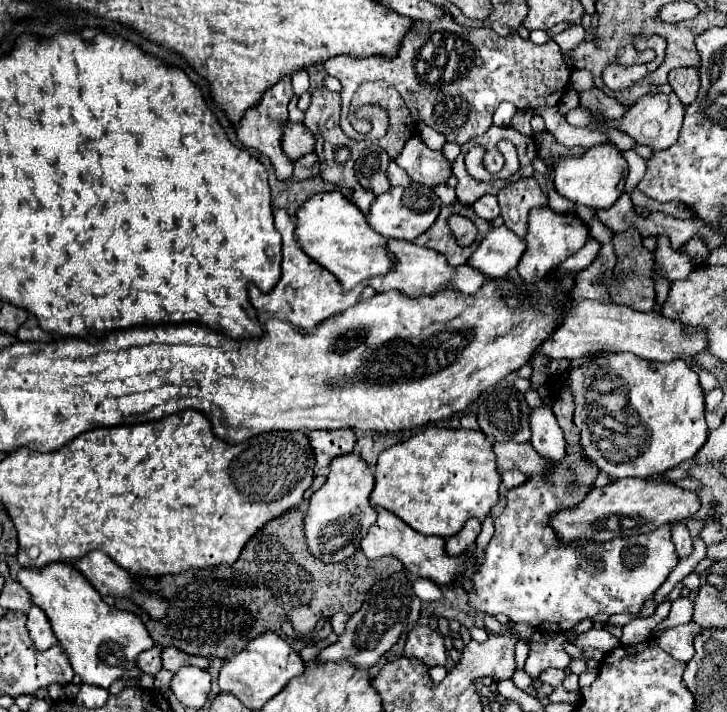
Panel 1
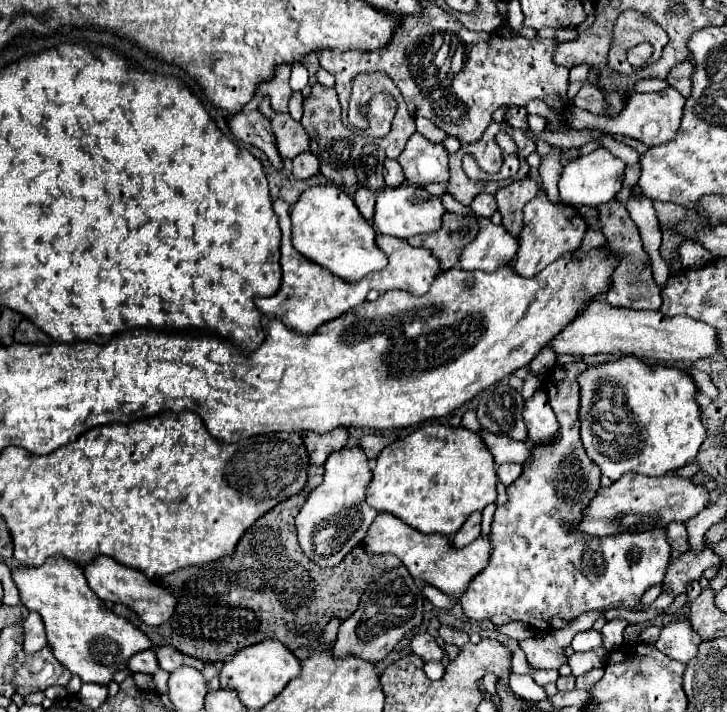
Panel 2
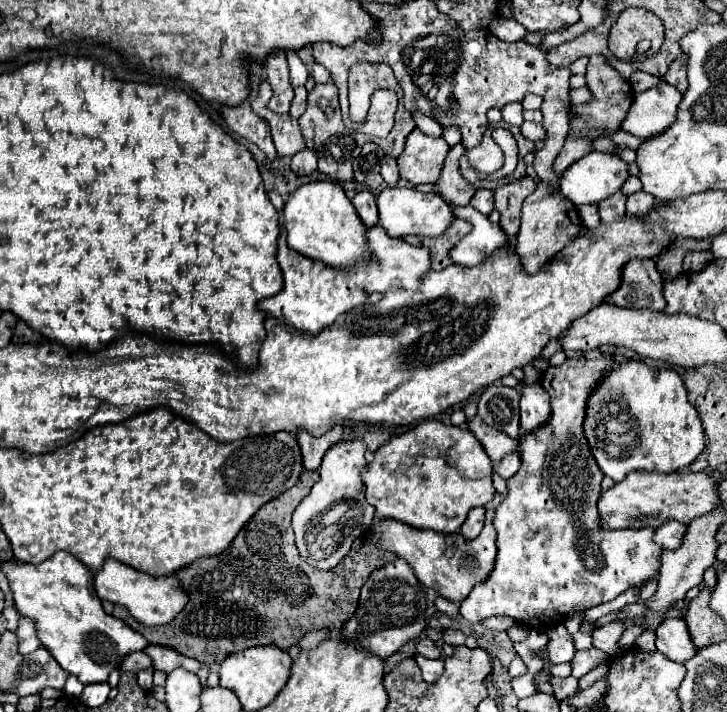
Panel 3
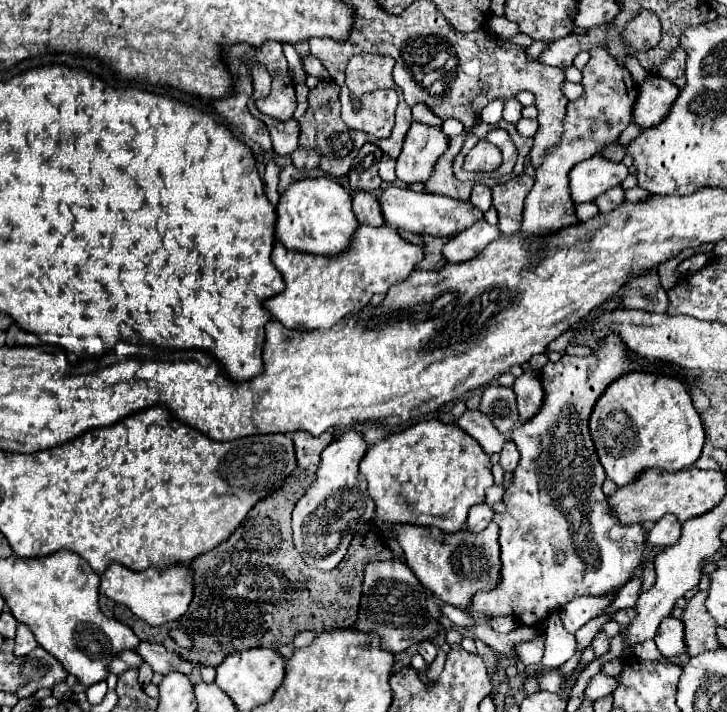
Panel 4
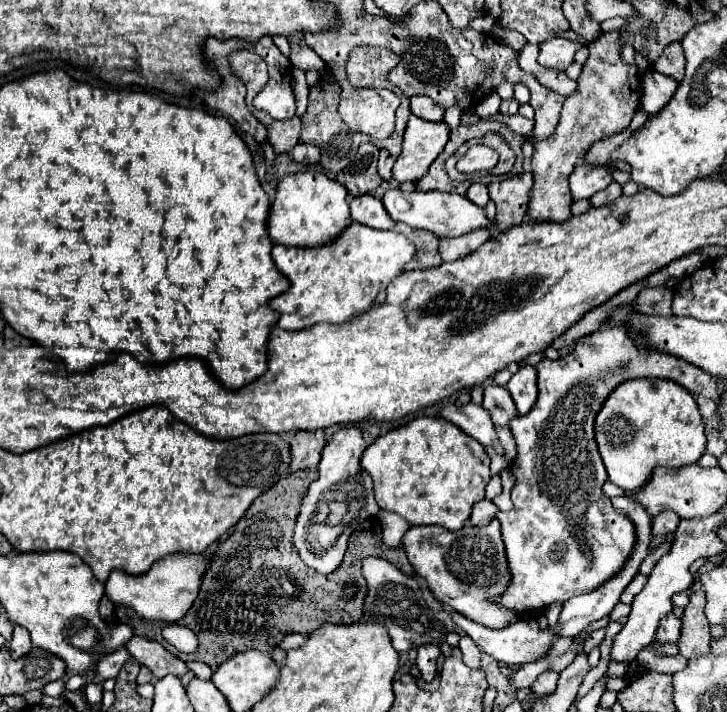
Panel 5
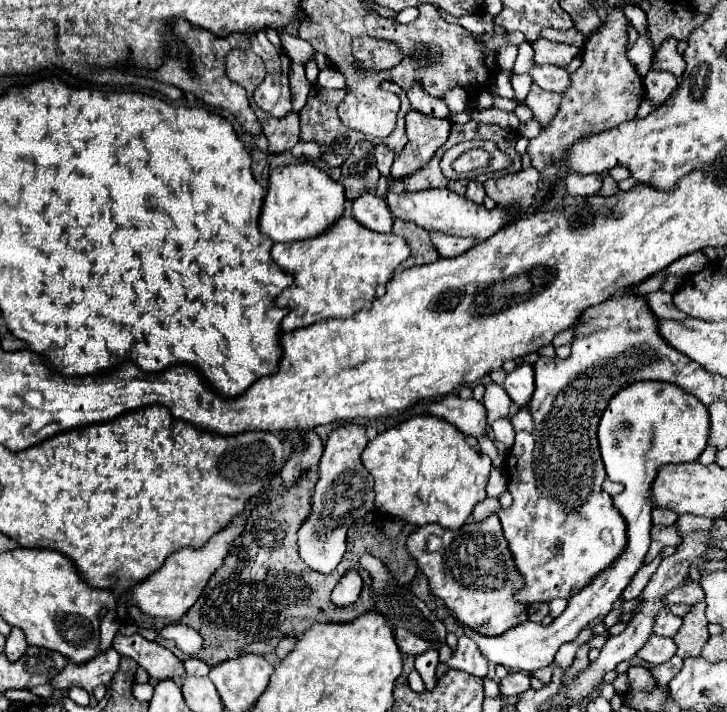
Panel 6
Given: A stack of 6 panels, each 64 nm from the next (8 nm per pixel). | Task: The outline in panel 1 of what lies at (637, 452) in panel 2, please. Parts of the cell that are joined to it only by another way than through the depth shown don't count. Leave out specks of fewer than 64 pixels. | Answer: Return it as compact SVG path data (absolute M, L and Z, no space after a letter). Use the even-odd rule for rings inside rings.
M608 352L590 356L586 364L580 364L568 372L568 390L574 396L574 424L580 430L580 446L590 462L594 462L604 474L616 478L646 478L652 474L664 474L666 470L692 460L708 438L708 426L704 422L704 392L698 386L698 374L690 366L676 358L672 362L656 362L634 358L628 352Z

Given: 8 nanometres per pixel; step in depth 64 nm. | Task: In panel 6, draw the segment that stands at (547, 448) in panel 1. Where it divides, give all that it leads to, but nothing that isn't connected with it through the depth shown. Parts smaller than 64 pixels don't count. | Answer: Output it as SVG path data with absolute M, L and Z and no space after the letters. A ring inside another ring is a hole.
M526 362L518 364L518 368L506 376L502 386L508 392L508 396L512 398L512 402L518 408L524 408L524 404L528 404L528 400L532 400L534 368L530 364L526 364Z

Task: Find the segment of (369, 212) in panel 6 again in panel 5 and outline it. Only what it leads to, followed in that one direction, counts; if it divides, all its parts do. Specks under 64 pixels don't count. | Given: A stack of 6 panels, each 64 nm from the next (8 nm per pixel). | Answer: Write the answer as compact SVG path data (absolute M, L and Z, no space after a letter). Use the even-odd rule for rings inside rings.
M364 194L364 196L356 196L350 202L350 212L352 212L352 220L376 230L390 230L392 228L392 220L388 216L388 212L384 212L384 204L374 198L372 194Z

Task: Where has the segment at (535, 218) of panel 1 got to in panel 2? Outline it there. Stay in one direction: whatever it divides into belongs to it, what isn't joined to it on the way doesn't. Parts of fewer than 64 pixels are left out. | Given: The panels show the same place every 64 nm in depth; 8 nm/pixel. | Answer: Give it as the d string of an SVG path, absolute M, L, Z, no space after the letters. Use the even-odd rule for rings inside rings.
M540 190L540 194L524 206L524 230L518 238L520 250L518 250L518 256L514 262L516 272L524 278L532 278L532 276L540 274L548 264L558 260L562 254L578 250L586 230L588 230L588 226L574 206L552 204L552 202L548 202L544 190Z

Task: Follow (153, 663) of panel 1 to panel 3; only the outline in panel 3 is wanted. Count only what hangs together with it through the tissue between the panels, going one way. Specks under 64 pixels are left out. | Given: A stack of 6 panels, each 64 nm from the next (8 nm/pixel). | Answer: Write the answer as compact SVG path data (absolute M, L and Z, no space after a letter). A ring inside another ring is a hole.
M132 652L130 656L124 658L124 664L120 666L120 670L126 672L140 672L140 670L152 670L152 658L146 652Z

